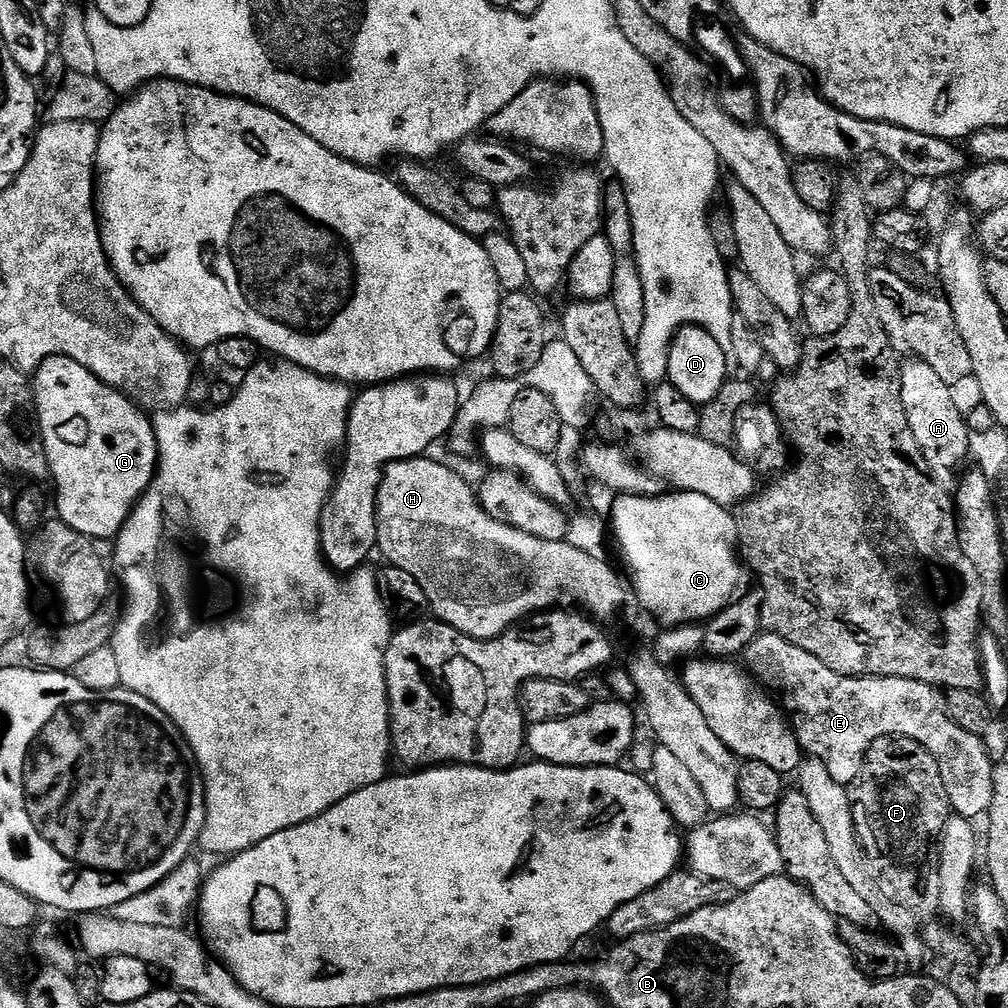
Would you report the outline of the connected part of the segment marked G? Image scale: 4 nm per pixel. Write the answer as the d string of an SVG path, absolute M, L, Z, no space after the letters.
M51 356L50 359L43 360L40 363L40 367L35 369L34 372L34 391L36 394L36 423L40 425L42 442L44 443L46 458L48 459L50 480L51 483L56 483L56 512L60 515L57 516L59 523L78 530L78 534L88 537L93 542L101 542L100 540L108 539L111 541L113 538L119 537L121 530L128 524L129 517L132 515L136 505L139 504L140 497L152 486L156 476L159 454L153 421L149 417L147 420L144 417L147 415L137 405L133 404L127 396L117 392L115 388L106 386L98 377L90 374L90 370L86 370L86 366L82 366L65 356Z

